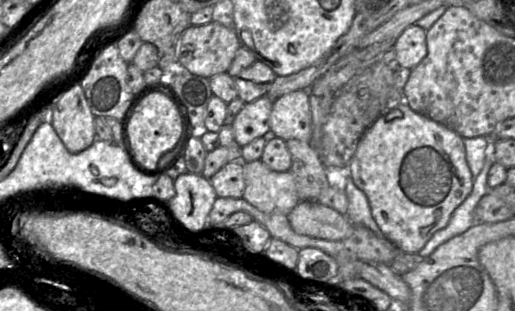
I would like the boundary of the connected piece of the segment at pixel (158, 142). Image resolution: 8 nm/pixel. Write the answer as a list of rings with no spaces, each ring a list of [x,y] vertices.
[[[151,93],[135,108],[129,123],[128,136],[136,159],[147,168],[156,168],[163,155],[174,149],[182,136],[183,125],[174,103],[164,94]]]

